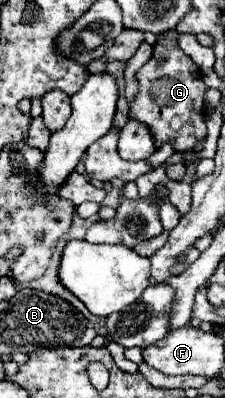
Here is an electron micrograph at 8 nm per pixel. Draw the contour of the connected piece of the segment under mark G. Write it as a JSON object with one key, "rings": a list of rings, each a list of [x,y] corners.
{"rings":[[[176,30],[158,36],[158,44],[154,46],[152,58],[136,72],[138,96],[130,104],[128,118],[148,126],[156,148],[168,142],[172,144],[174,152],[190,152],[196,148],[198,140],[206,136],[204,122],[206,84],[202,82],[196,64],[180,50],[176,38],[178,38]]]}

